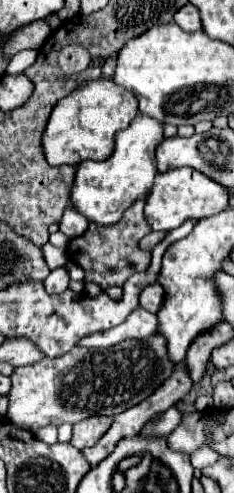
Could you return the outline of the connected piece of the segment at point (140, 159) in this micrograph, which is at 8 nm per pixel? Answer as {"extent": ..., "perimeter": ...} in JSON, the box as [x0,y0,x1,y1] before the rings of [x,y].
{"extent":[70,116,164,226],"perimeter":[[[136,116],[126,130],[120,130],[116,136],[116,150],[104,162],[82,162],[76,170],[76,180],[70,190],[70,202],[76,212],[80,212],[86,220],[110,226],[116,224],[122,214],[138,200],[146,198],[152,180],[156,176],[156,158],[154,150],[164,138],[162,124],[158,120],[150,120],[150,116]]]}

